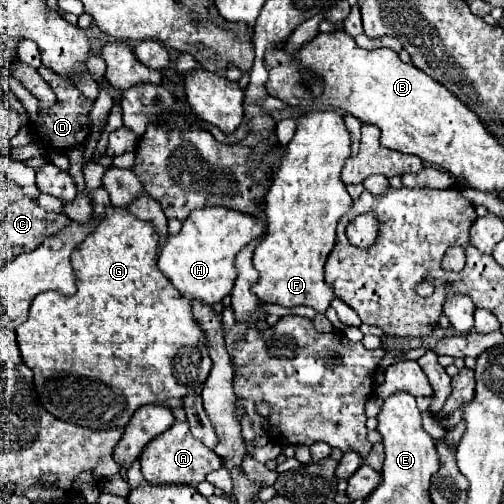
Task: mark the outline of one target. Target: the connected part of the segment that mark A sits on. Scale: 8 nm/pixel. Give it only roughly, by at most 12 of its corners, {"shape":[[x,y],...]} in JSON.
{"shape":[[175,422],[139,462],[153,486],[193,486],[221,458]]}

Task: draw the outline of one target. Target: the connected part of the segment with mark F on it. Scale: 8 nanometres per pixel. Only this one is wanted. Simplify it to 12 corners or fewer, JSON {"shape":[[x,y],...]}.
{"shape":[[337,112],[297,118],[253,254],[263,304],[335,298],[323,266],[353,202]]}

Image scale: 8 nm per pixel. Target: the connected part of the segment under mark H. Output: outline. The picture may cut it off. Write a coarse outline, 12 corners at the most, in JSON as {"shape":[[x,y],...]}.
{"shape":[[195,210],[159,270],[183,296],[221,302],[235,256],[263,236],[255,216]]}

